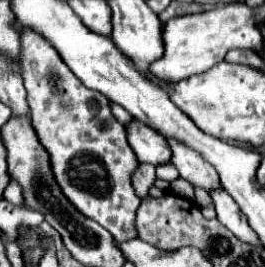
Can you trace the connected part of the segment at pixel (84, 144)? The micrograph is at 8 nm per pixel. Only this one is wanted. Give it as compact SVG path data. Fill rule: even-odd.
M27 29L21 35L21 65L23 65L23 81L27 89L27 101L29 101L29 117L31 125L39 137L39 143L47 149L51 157L51 171L55 173L55 181L61 187L63 195L75 205L79 213L85 217L97 221L101 227L105 227L117 243L123 243L127 239L135 237L135 209L139 207L141 199L135 195L135 189L131 185L131 171L137 167L137 157L133 149L127 143L125 127L115 121L109 109L109 99L103 97L99 91L87 89L63 63L59 53L35 31Z

